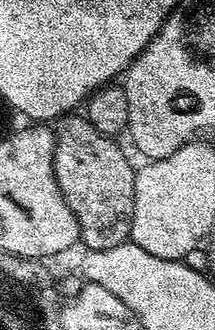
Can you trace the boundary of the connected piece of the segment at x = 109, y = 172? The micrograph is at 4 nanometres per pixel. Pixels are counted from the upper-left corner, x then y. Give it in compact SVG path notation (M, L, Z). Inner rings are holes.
M65 114L55 121L56 145L54 146L54 178L66 206L74 214L80 231L79 243L85 244L89 253L94 250L110 250L121 247L131 237L132 219L134 218L134 182L136 168L128 161L128 156L116 145L111 136L102 134L90 126L87 115Z

